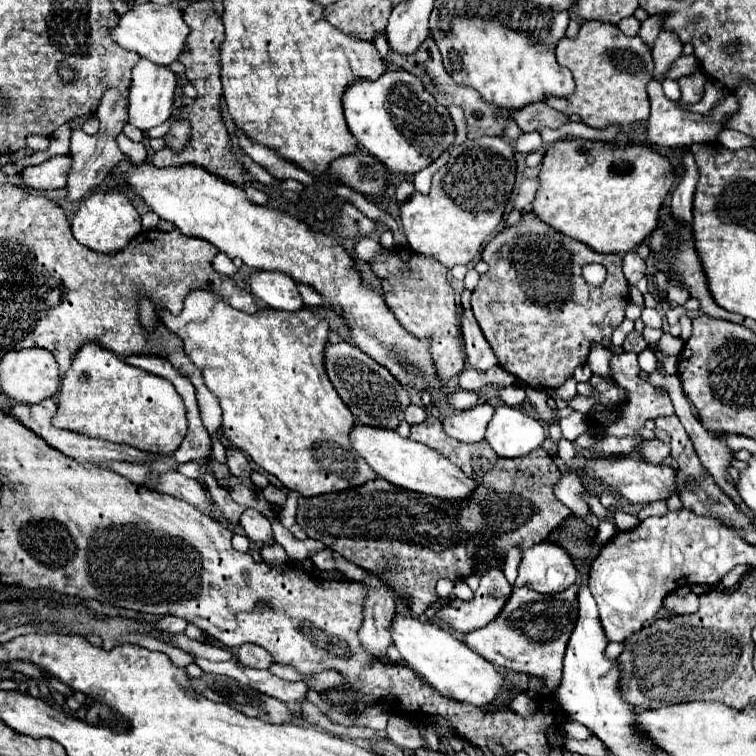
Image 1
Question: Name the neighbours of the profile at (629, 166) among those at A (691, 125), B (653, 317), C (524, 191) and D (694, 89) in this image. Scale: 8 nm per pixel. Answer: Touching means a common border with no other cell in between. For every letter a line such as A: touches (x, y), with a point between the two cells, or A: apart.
A: touches (651, 146)
B: apart
C: touches (536, 191)
D: apart

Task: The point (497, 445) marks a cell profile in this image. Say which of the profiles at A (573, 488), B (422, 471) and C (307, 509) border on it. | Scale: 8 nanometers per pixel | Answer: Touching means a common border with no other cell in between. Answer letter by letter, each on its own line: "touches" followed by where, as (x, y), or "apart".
A: apart
B: apart
C: touches (507, 457)

